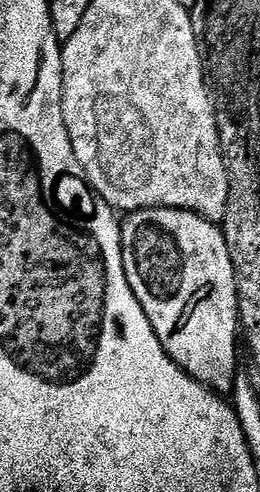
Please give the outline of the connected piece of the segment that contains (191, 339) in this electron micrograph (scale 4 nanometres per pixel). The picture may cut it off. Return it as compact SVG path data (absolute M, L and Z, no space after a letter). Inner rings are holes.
M147 207L145 211L131 212L123 220L120 244L130 289L134 289L134 297L138 297L162 349L166 349L166 353L187 375L205 383L211 391L231 392L238 374L236 331L240 310L234 265L230 261L230 249L226 249L223 230L192 211L177 207Z

